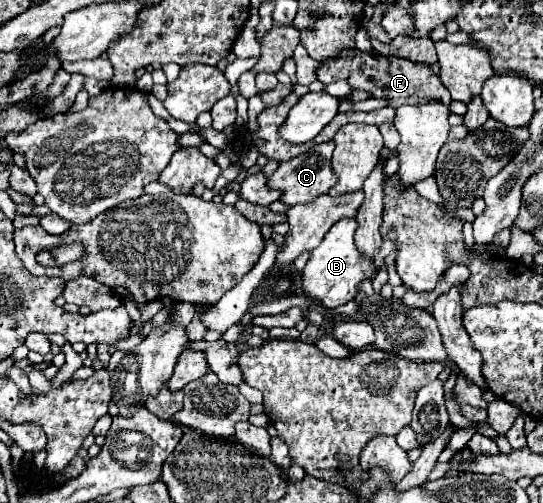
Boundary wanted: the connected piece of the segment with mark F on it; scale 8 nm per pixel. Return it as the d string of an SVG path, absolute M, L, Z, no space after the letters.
M342 48L338 56L328 58L322 62L322 66L316 70L316 78L320 82L336 82L346 80L352 90L364 90L372 98L386 100L392 108L400 108L404 104L422 106L426 102L440 102L446 108L450 108L450 92L446 86L442 86L440 78L434 74L430 64L410 62L406 58L396 56L382 56L378 52L360 52L358 48Z

